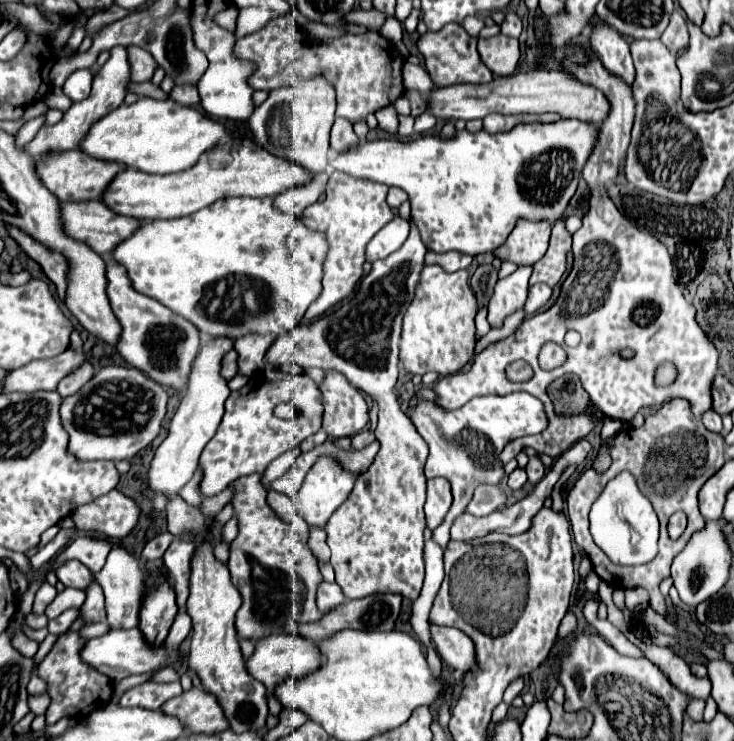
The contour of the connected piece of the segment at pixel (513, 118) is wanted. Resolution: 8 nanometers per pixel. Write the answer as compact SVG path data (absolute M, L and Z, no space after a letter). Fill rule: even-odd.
M487 115L483 119L485 131L507 131L521 121L547 121L547 115Z

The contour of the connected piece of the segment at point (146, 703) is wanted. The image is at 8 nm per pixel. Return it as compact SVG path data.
M145 681L137 687L131 687L123 693L119 705L121 707L143 707L143 709L161 709L163 703L181 695L181 683L153 683Z

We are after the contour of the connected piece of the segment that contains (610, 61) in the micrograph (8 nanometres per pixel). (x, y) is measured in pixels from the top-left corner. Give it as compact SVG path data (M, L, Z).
M591 19L589 27L589 41L593 51L599 55L601 63L615 75L623 77L627 83L633 83L635 69L629 53L629 43L625 37L615 31L613 27Z

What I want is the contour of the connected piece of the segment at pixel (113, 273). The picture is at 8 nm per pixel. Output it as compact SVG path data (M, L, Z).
M105 259L107 265L107 297L111 301L113 315L121 323L123 331L119 335L117 351L129 361L135 369L145 371L151 379L161 385L169 385L175 389L185 389L187 375L191 371L191 363L199 351L199 331L181 315L173 315L165 305L157 303L157 299L149 299L147 295L137 295L133 287L129 287L129 275L125 275L125 267L117 267L113 259Z

